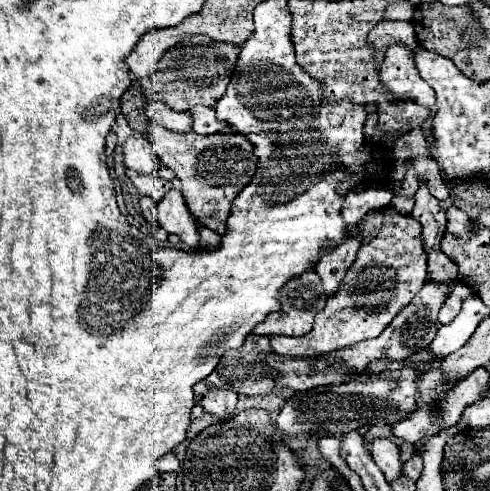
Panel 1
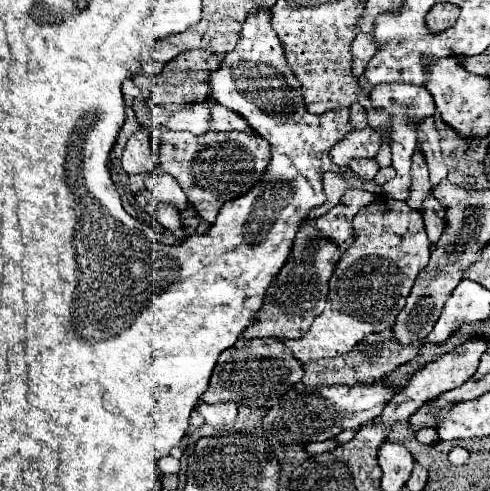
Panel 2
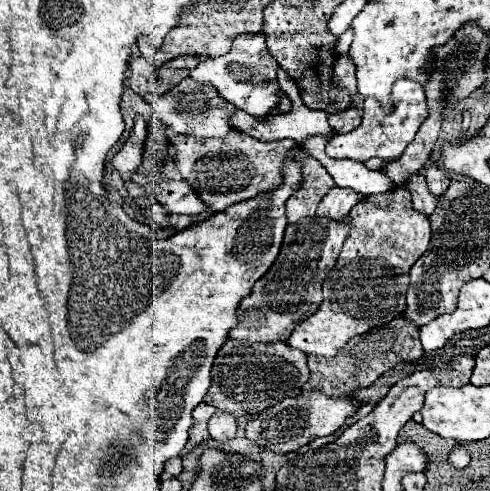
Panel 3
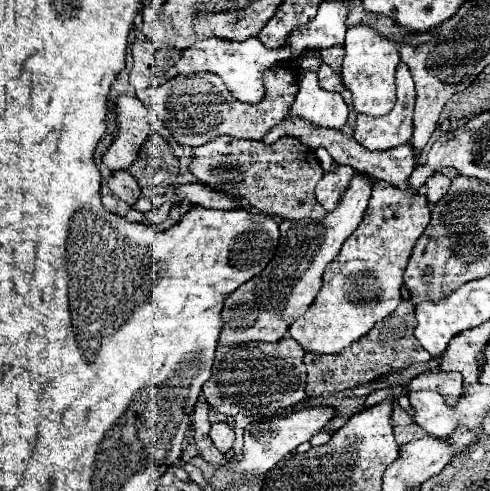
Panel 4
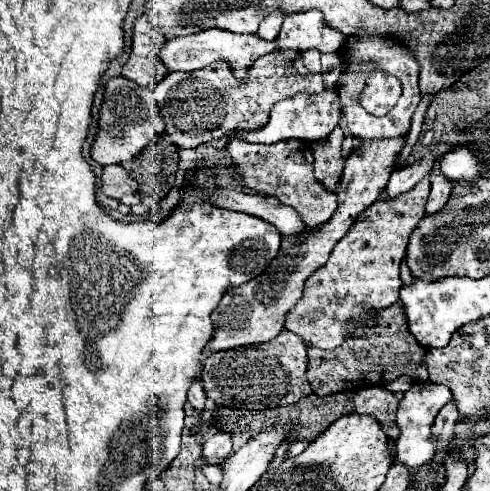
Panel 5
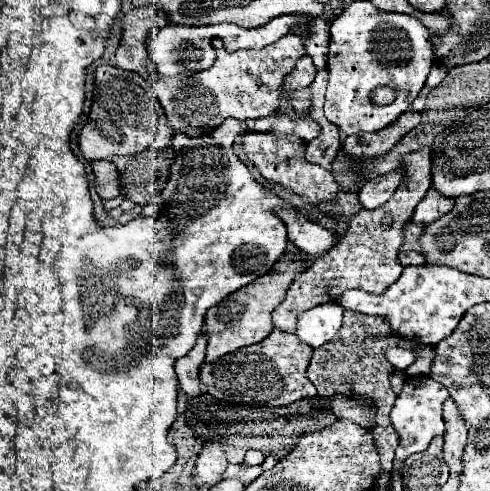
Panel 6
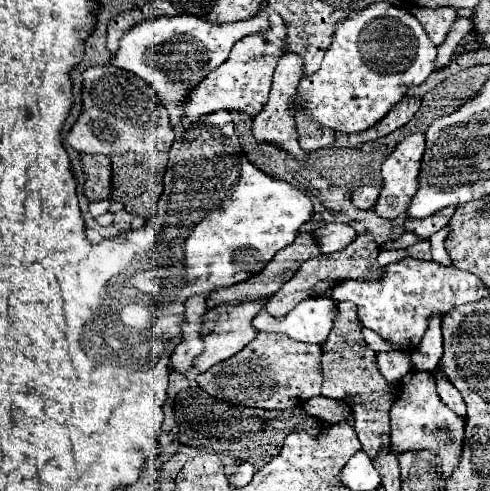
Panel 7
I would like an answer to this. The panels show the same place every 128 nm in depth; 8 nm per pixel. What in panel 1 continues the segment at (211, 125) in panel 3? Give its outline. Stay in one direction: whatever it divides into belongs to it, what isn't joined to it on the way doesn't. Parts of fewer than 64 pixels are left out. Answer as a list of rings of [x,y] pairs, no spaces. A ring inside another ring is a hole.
[[[164,110],[158,118],[158,124],[174,130],[174,132],[190,132],[192,130],[192,114],[190,112],[172,112]]]

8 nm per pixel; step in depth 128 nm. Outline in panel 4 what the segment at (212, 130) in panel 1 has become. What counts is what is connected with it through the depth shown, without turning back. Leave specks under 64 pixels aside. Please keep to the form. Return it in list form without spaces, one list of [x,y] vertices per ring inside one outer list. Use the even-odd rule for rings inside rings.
[[[284,120],[278,126],[274,126],[266,136],[264,142],[272,144],[276,142],[280,136],[294,136],[298,138],[302,144],[306,144],[308,148],[326,148],[330,152],[330,156],[338,162],[338,164],[350,164],[356,172],[368,172],[368,176],[376,178],[376,180],[384,180],[396,188],[402,188],[406,192],[414,192],[408,188],[408,176],[416,166],[416,154],[412,150],[412,144],[400,144],[400,148],[390,148],[388,152],[368,152],[364,146],[356,144],[354,138],[344,136],[340,130],[330,130],[330,128],[316,128],[304,120]]]

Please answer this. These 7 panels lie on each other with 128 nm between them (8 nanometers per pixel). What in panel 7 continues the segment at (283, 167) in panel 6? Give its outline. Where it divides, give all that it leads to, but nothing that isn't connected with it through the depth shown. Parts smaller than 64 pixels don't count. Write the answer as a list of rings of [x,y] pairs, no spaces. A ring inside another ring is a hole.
[[[286,54],[278,60],[276,72],[274,72],[274,80],[272,80],[272,90],[270,90],[270,98],[266,102],[266,106],[262,108],[260,114],[254,116],[254,126],[252,132],[256,136],[258,142],[274,142],[280,148],[288,150],[290,154],[294,154],[296,158],[304,158],[304,150],[298,144],[298,134],[296,134],[296,126],[294,126],[294,94],[296,94],[296,86],[302,78],[302,60],[296,54]]]

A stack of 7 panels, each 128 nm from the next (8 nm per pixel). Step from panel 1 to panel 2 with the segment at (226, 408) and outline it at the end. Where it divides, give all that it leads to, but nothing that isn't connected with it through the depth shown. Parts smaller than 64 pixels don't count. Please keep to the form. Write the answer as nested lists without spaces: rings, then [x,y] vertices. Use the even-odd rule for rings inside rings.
[[[224,402],[224,404],[200,404],[198,412],[202,414],[204,422],[212,428],[228,428],[236,422],[236,404]]]

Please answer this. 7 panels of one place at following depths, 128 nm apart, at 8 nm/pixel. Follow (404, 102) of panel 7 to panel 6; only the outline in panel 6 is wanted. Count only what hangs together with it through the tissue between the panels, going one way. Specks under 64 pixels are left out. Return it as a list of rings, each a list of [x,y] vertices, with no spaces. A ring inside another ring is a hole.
[[[404,112],[404,116],[400,116],[400,120],[396,120],[396,124],[392,124],[392,128],[382,128],[380,132],[364,132],[360,136],[348,136],[344,140],[344,150],[348,154],[358,152],[360,156],[380,156],[384,152],[388,152],[406,132],[410,132],[416,124],[420,122],[420,112]]]

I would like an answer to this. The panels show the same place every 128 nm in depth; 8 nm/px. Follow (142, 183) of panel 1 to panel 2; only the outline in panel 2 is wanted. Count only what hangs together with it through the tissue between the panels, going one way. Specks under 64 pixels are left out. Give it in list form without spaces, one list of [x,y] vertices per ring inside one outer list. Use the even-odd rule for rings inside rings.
[[[152,174],[152,176],[148,176],[146,178],[146,188],[154,194],[156,200],[174,204],[180,212],[192,208],[186,194],[184,194],[184,190],[180,188],[180,184],[170,174]]]

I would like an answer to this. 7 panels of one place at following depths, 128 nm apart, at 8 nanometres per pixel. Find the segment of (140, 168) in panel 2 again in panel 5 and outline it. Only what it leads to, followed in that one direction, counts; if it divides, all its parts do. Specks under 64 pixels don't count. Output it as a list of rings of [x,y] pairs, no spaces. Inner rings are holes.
[[[114,76],[104,84],[104,102],[100,108],[98,132],[90,150],[94,162],[106,166],[130,160],[162,134],[164,134],[164,120],[160,116],[160,108],[156,108],[156,102],[152,100],[150,86],[144,88],[124,76]]]

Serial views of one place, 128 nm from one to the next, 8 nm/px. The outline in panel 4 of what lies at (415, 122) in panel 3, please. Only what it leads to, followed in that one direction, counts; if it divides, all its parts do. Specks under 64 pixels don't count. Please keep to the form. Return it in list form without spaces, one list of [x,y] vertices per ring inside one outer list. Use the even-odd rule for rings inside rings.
[[[404,62],[398,64],[396,68],[396,90],[398,90],[398,102],[394,106],[394,110],[386,116],[380,118],[372,118],[366,114],[358,114],[356,116],[356,128],[354,128],[354,140],[358,144],[362,144],[368,150],[388,150],[394,146],[400,146],[404,142],[408,142],[412,138],[412,116],[414,116],[414,80],[410,74],[410,68],[406,68]]]

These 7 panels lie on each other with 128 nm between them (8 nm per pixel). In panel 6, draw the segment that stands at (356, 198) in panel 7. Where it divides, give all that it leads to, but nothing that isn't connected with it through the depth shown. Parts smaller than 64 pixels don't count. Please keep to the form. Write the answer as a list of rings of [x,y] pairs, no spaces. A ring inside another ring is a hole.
[[[394,170],[390,174],[384,174],[384,176],[378,176],[378,178],[372,178],[372,180],[364,182],[364,186],[358,192],[360,204],[364,208],[382,206],[386,200],[390,200],[390,196],[394,194],[394,190],[402,182],[402,178],[404,178],[404,174],[400,170]]]

